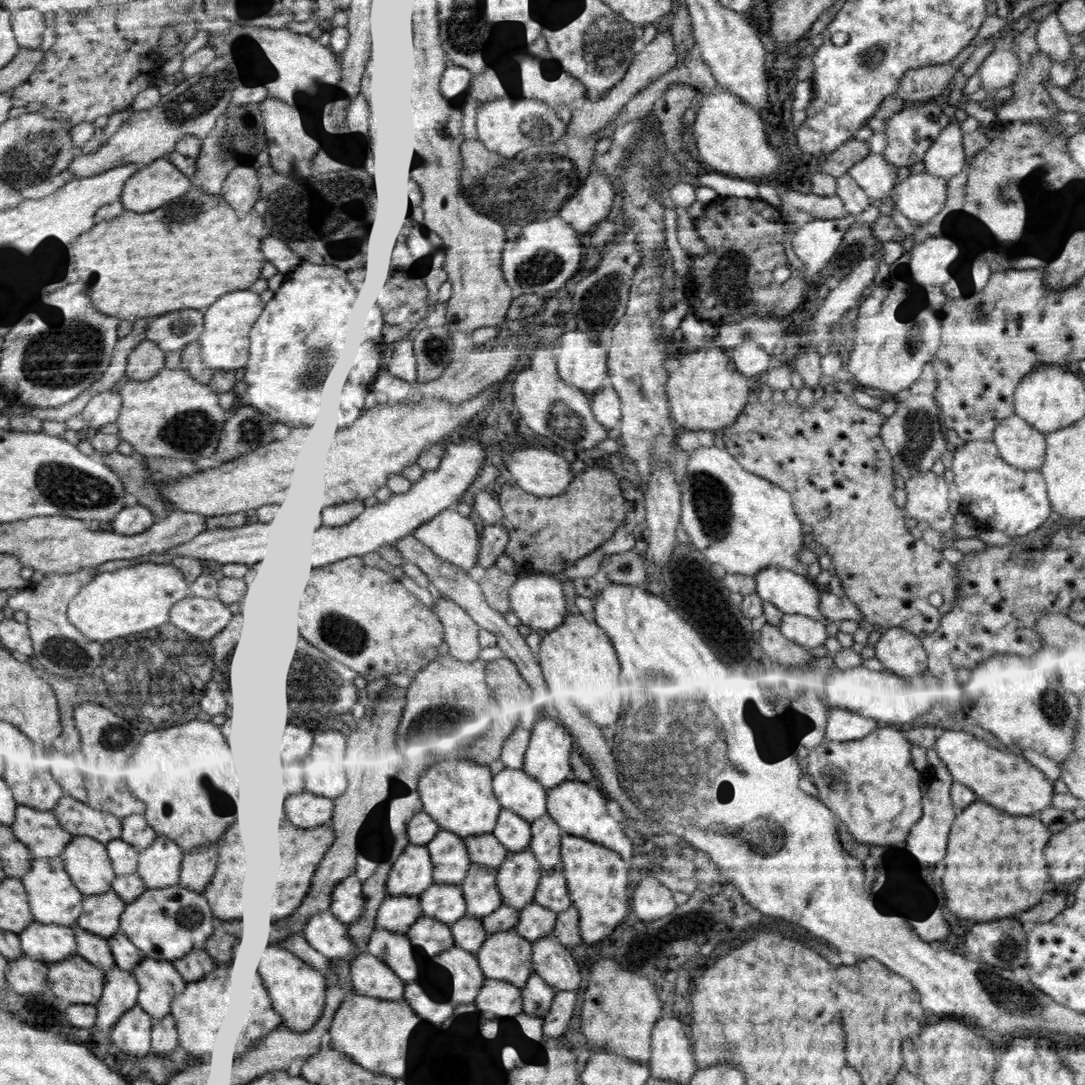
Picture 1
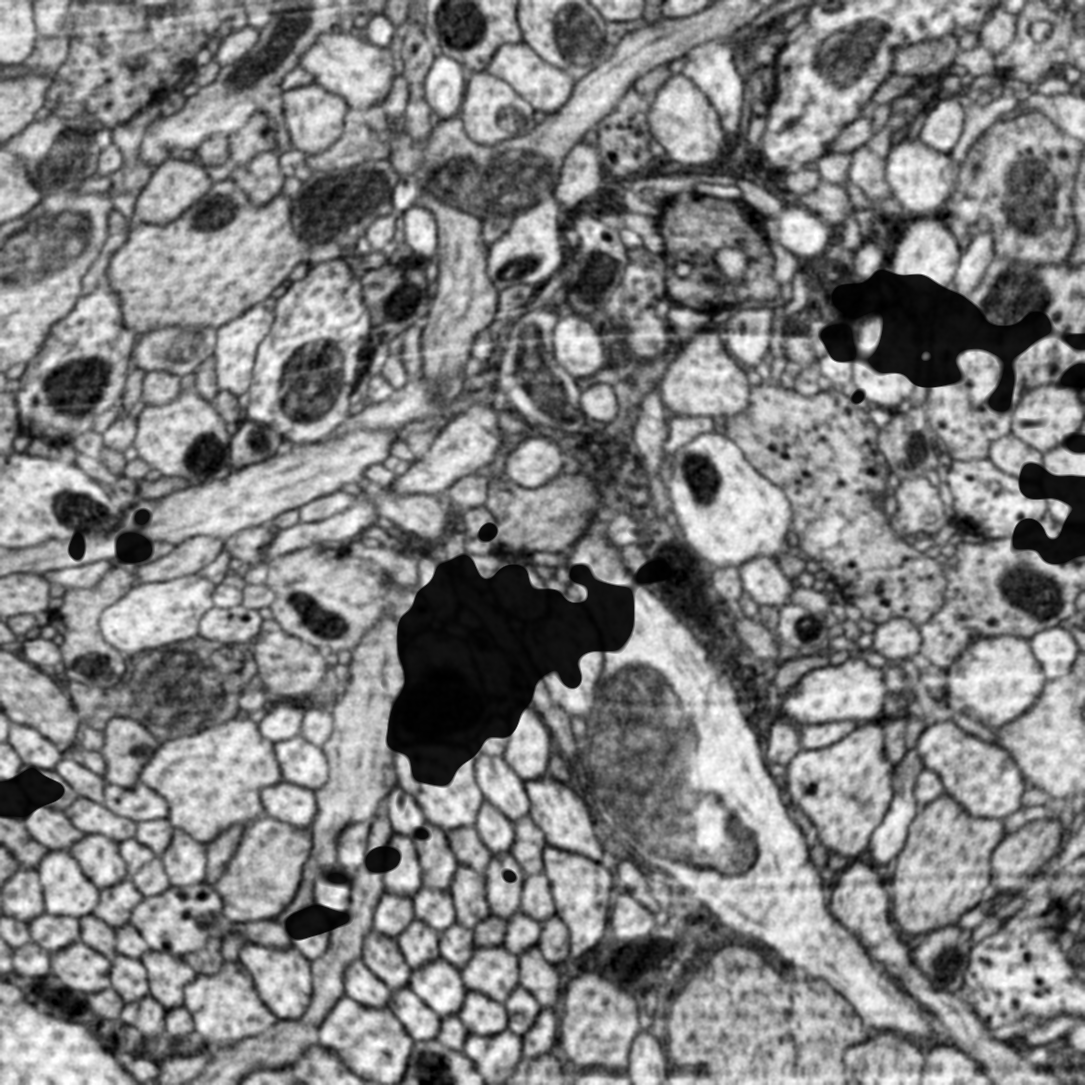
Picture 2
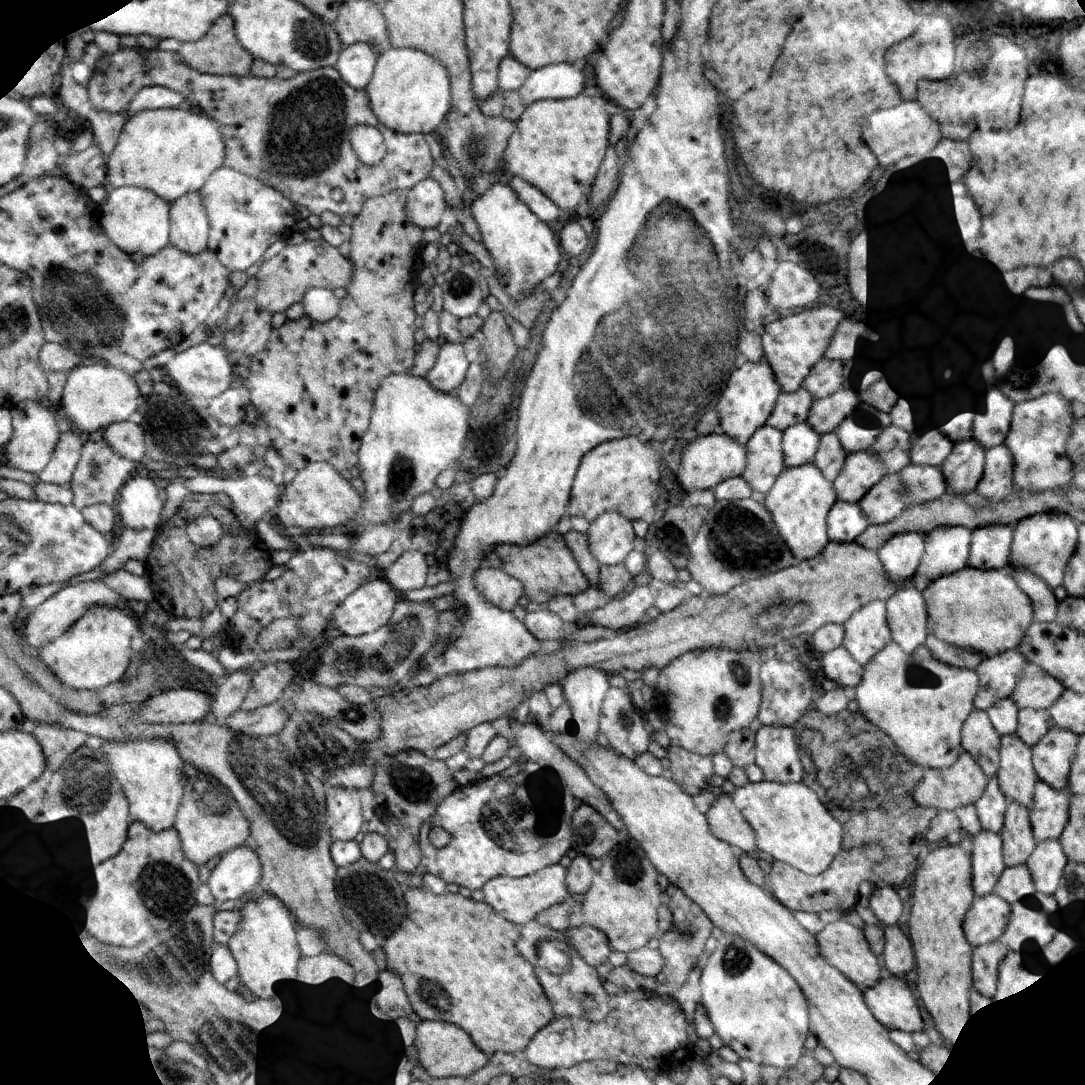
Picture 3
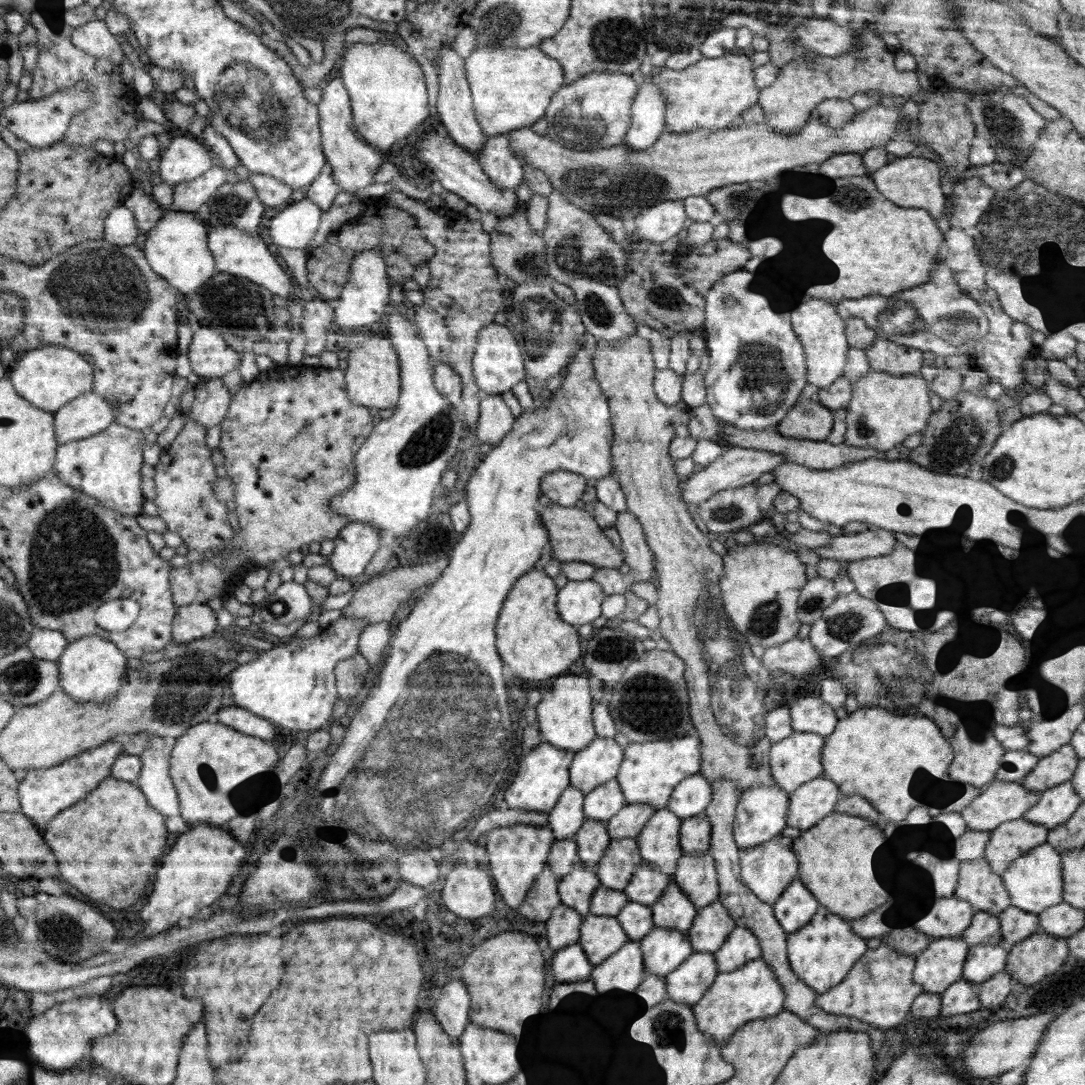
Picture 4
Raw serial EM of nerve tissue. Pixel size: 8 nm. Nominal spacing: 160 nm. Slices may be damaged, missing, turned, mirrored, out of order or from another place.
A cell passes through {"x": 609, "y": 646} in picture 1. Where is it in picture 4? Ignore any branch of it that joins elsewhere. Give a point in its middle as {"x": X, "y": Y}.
{"x": 532, "y": 641}

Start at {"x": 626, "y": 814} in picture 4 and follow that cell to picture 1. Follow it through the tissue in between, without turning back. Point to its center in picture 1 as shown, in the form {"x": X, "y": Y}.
{"x": 487, "y": 851}

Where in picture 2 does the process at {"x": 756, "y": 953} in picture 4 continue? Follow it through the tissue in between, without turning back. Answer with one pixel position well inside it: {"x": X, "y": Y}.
{"x": 362, "y": 985}

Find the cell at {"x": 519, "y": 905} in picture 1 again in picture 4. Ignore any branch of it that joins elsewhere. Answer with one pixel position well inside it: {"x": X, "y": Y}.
{"x": 592, "y": 839}

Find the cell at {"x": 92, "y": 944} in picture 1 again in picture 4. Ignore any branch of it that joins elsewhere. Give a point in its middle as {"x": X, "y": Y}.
{"x": 1014, "y": 926}

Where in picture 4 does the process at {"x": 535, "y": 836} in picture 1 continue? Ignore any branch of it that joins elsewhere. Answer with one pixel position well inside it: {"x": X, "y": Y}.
{"x": 567, "y": 816}

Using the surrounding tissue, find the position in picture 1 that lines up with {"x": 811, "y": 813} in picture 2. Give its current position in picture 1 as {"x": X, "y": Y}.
{"x": 843, "y": 800}

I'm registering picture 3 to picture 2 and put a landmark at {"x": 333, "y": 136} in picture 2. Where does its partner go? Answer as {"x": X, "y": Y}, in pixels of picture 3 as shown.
{"x": 332, "y": 946}

